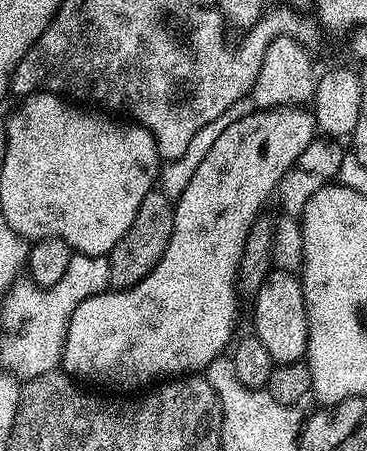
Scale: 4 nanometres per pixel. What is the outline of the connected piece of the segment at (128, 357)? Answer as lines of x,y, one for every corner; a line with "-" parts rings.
304,108
252,111
246,117
231,122
210,143
209,150
194,167
181,198
176,198
173,211
175,227
171,231
171,243
167,243
167,251
163,251
163,259
159,259
154,269
136,285
96,293
75,307
61,352
60,368
64,372
81,383
94,381
97,385
106,385
109,391
137,391
162,379
200,374
230,348
233,332
237,329
237,272
247,235
258,217
262,216
264,209
261,208
272,195
273,188
286,180
289,170
298,164
304,149
315,138
314,118
305,117
301,109

